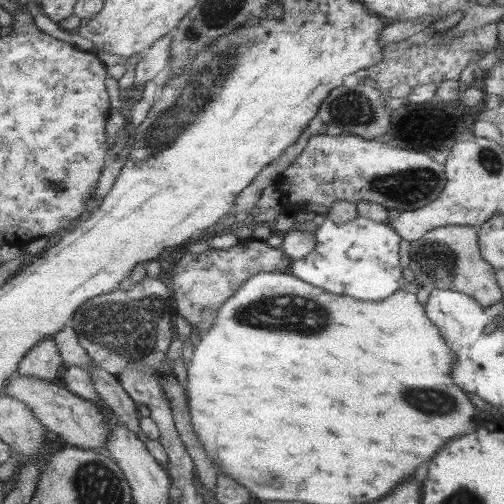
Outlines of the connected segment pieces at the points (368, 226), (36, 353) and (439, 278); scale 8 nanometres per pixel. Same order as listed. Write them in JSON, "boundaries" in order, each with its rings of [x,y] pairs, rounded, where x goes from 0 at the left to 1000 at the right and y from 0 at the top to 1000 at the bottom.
{"boundaries":[[[[714,427],[698,440],[667,444],[651,431],[639,446],[629,448],[623,498],[597,516],[579,516],[573,540],[595,556],[607,556],[631,571],[643,571],[655,583],[687,583],[687,587],[702,587],[710,595],[758,595],[766,587],[778,587],[794,571],[800,573],[808,560],[800,550],[790,504],[798,472],[774,444],[770,448],[766,444],[770,442],[742,440]]],[[[111,667],[89,671],[77,687],[52,704],[44,716],[40,738],[56,748],[79,748],[91,756],[111,758],[119,746],[119,730],[131,722],[129,708]]],[[[887,444],[859,452],[833,478],[817,482],[812,534],[821,540],[825,560],[849,579],[869,571],[915,579],[937,589],[956,611],[994,599],[998,577],[986,562],[982,534],[950,500],[946,456],[940,448]]]]}

